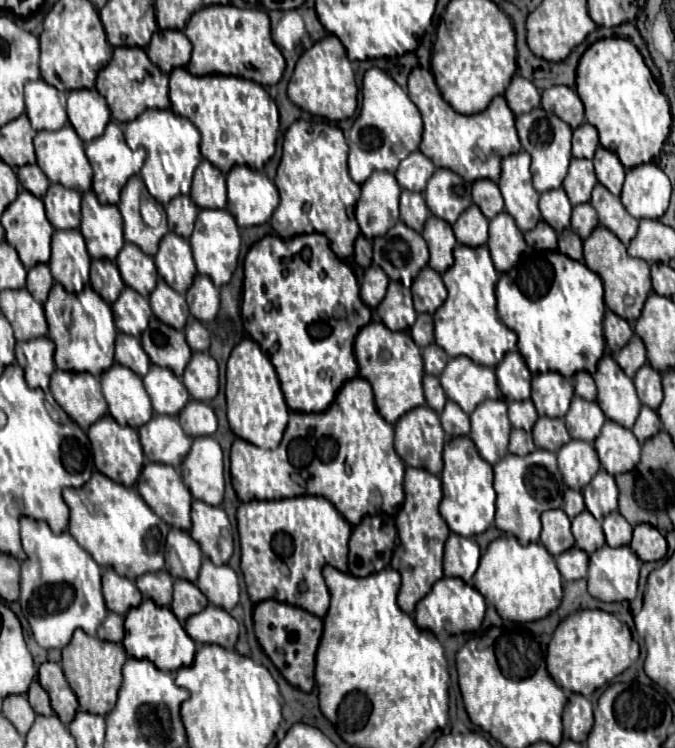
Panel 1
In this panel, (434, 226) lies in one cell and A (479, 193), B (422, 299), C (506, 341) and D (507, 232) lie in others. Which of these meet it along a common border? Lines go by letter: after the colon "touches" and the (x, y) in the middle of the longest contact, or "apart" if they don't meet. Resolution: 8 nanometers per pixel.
A: apart
B: touches (434, 269)
C: touches (453, 258)
D: apart

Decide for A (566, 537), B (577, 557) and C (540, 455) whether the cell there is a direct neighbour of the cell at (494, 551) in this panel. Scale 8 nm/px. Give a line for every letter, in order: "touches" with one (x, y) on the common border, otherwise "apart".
A: touches (546, 548)
B: touches (558, 568)
C: touches (518, 539)

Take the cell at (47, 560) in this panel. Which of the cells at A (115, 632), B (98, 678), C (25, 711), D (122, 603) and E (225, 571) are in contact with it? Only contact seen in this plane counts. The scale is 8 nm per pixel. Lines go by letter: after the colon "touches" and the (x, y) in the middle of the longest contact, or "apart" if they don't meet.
A: touches (102, 622)
B: touches (74, 632)
C: apart
D: touches (102, 591)
E: apart

